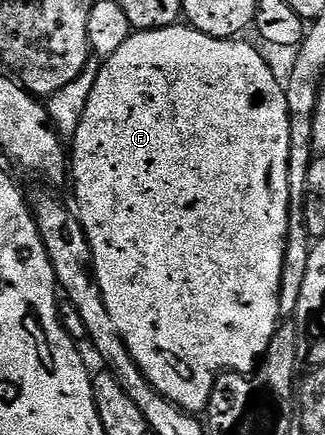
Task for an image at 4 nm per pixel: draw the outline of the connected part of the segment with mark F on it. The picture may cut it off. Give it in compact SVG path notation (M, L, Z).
M187 25L159 27L153 31L136 31L126 41L126 45L121 45L113 55L107 56L99 64L97 80L90 91L89 101L86 102L86 109L82 113L81 124L78 125L76 135L70 139L70 183L72 179L72 187L76 190L74 210L80 223L84 226L84 237L92 250L92 264L96 270L96 283L102 289L102 297L106 301L106 310L110 312L110 318L114 320L114 326L117 327L118 333L122 333L122 341L126 341L126 349L130 349L130 353L134 357L138 369L142 369L146 381L150 381L150 385L154 385L154 389L158 389L158 393L162 393L171 403L178 405L184 411L193 413L200 413L204 406L207 408L213 402L212 390L216 387L216 374L219 371L241 371L244 377L251 376L252 372L260 366L260 360L267 353L270 341L274 337L277 326L282 319L279 311L279 293L280 282L282 281L282 261L284 260L286 237L288 236L288 206L290 205L290 181L288 180L288 166L290 165L290 113L286 105L285 84L281 80L280 83L276 80L276 75L272 72L271 65L250 44L243 43L244 41L240 37L215 39Z

